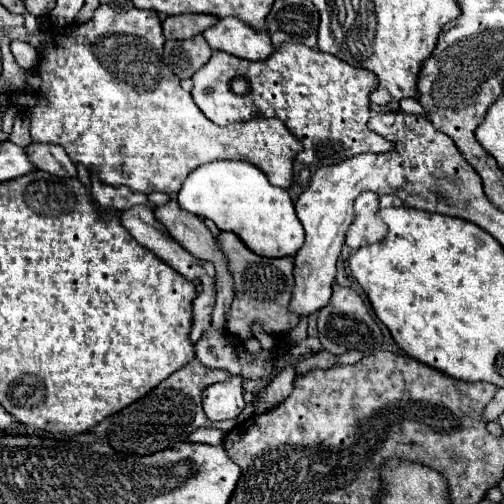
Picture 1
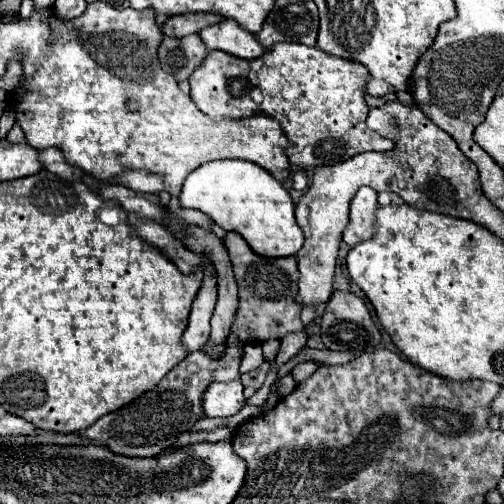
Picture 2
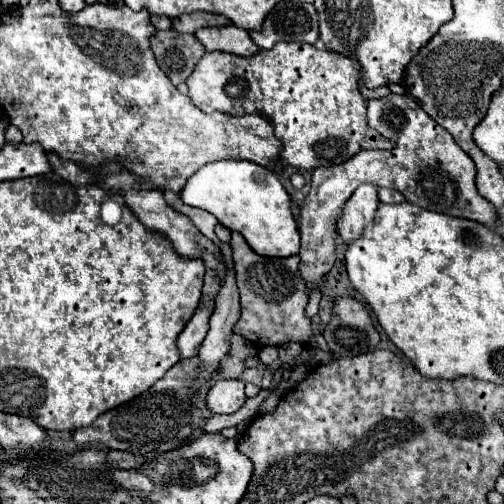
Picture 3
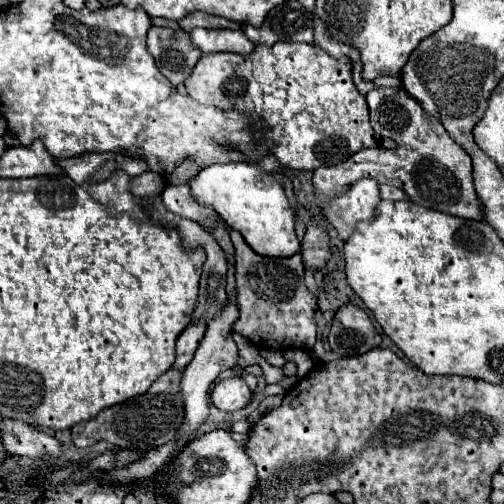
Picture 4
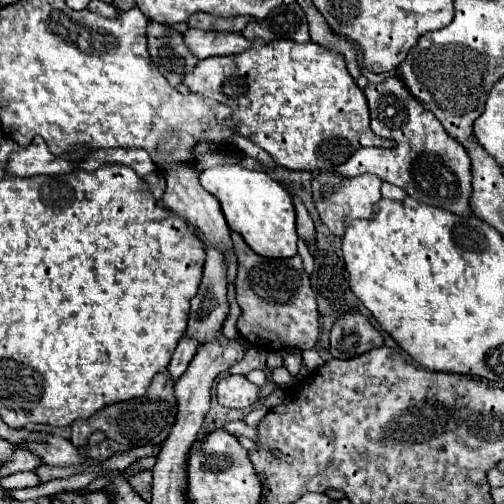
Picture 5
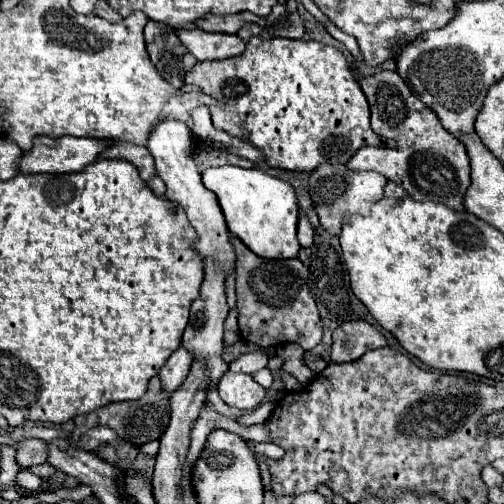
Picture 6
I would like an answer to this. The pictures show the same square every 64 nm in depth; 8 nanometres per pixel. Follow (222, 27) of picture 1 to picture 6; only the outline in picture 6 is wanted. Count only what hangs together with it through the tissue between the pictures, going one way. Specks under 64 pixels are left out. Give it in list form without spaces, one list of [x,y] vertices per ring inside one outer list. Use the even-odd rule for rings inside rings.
[[[192,28],[178,30],[178,36],[188,52],[192,52],[200,62],[238,56],[246,50],[246,42],[236,34],[210,34],[200,28]]]

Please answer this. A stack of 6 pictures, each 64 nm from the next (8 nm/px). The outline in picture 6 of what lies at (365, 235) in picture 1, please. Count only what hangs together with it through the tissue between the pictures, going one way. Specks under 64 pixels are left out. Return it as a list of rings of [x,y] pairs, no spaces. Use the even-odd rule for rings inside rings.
[[[324,164],[324,166],[316,168],[310,174],[310,196],[312,196],[314,208],[320,216],[320,224],[324,226],[324,230],[338,236],[340,228],[342,228],[344,220],[348,220],[348,216],[354,216],[354,214],[368,216],[372,204],[382,198],[386,182],[388,180],[384,180],[382,174],[376,174],[376,172],[350,172],[342,164]]]

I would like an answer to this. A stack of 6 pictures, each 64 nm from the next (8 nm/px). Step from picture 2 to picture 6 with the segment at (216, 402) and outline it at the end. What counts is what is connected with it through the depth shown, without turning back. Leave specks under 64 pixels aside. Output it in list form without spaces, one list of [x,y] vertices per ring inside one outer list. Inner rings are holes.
[[[230,370],[220,378],[218,392],[228,406],[240,410],[254,410],[266,398],[266,390],[254,382],[250,374],[236,374]]]

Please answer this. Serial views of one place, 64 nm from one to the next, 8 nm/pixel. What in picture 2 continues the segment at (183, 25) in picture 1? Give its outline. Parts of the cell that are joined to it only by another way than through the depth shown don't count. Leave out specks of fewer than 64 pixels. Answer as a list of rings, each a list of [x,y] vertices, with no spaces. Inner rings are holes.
[[[180,14],[180,16],[170,16],[164,26],[162,32],[164,36],[172,36],[172,38],[184,38],[188,34],[196,34],[206,26],[218,24],[222,18],[218,14]]]

